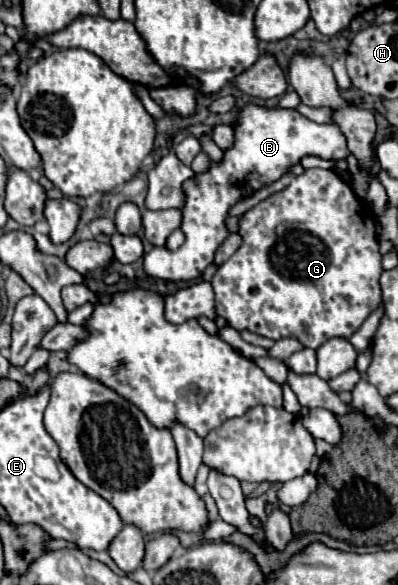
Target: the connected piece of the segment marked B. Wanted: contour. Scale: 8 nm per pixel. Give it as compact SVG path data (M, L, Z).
M245 106L239 114L239 124L235 126L235 144L223 154L221 164L211 164L209 172L197 174L193 182L185 182L185 208L181 230L185 232L185 242L177 250L153 248L143 256L143 268L149 276L181 282L197 280L203 270L213 262L215 250L227 238L225 218L229 206L251 196L259 188L281 178L289 166L299 164L307 154L315 154L327 160L347 158L349 150L345 146L345 136L337 124L317 124L303 118L297 110L275 110L261 106Z

